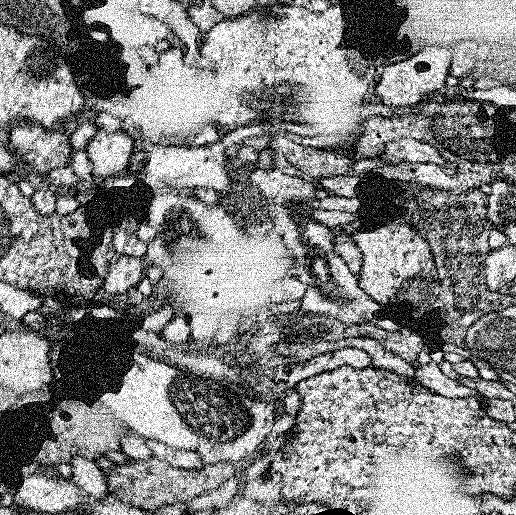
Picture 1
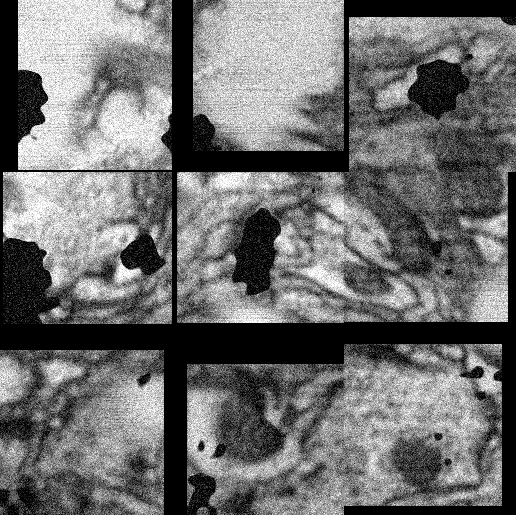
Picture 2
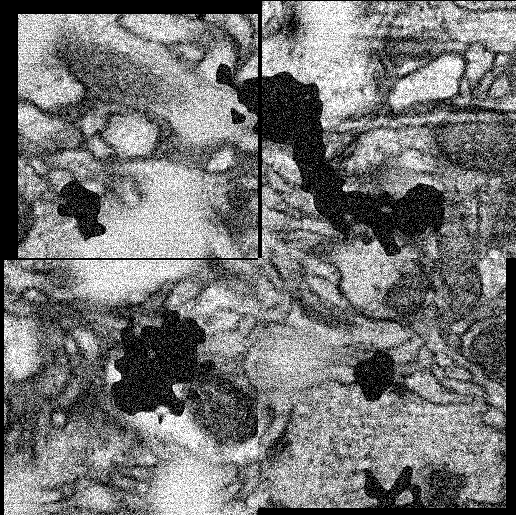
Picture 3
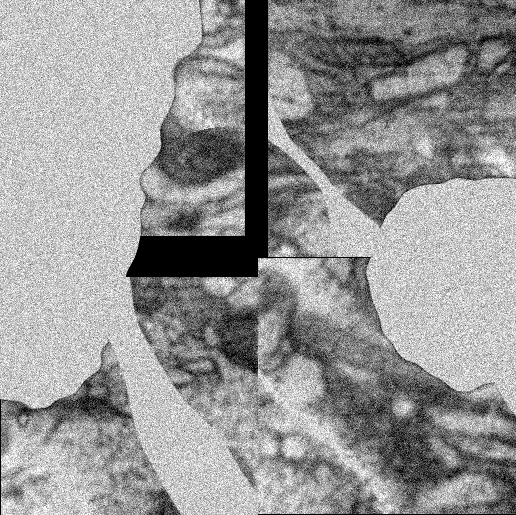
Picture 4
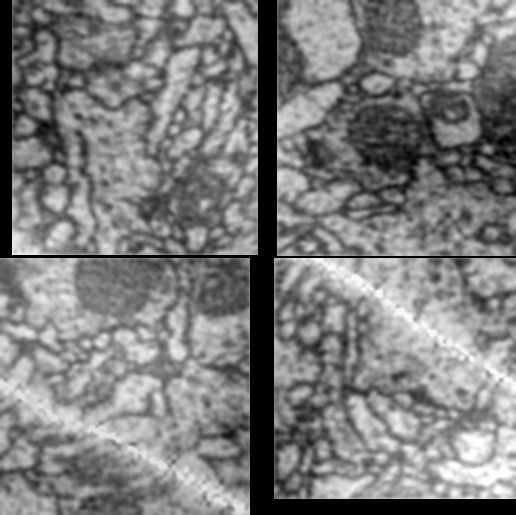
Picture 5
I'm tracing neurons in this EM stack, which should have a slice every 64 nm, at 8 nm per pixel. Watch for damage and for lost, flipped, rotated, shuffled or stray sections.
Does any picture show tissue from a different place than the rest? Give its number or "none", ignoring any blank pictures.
5

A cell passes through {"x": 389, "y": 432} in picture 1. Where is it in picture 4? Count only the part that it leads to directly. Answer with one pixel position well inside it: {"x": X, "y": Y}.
{"x": 125, "y": 490}

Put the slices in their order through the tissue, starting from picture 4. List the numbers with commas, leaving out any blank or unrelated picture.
4, 2, 3, 1

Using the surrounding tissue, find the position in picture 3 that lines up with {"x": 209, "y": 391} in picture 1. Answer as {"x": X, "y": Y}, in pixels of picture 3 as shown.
{"x": 220, "y": 390}

